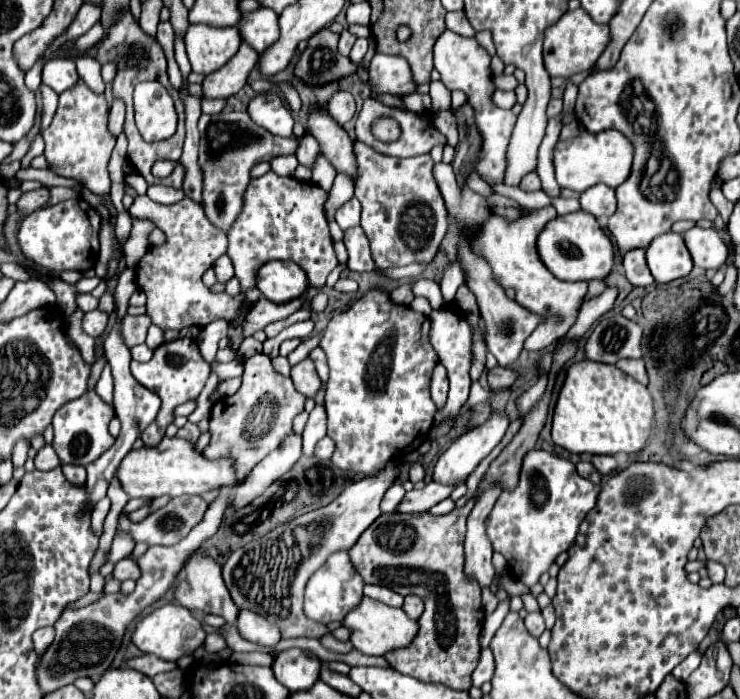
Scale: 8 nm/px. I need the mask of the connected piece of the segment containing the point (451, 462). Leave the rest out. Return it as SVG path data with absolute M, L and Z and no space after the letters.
M492 414L488 422L484 422L482 426L472 428L470 432L466 432L466 434L460 436L458 440L454 440L454 442L450 444L450 448L438 458L438 462L436 462L436 466L434 466L432 480L434 480L436 484L452 486L452 488L466 484L468 476L476 470L476 466L500 444L500 440L502 440L506 428L508 428L508 418L506 418L504 414Z

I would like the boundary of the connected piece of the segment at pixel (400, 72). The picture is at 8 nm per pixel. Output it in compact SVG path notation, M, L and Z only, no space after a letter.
M376 52L370 62L370 88L384 94L408 94L414 92L416 84L404 58Z

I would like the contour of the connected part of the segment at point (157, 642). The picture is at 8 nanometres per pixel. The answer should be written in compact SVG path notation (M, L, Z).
M166 604L158 610L154 610L150 616L146 616L142 622L138 622L136 632L132 634L132 642L144 652L154 654L162 660L180 660L182 656L192 656L196 648L204 646L206 632L202 628L202 622L184 606L180 604Z

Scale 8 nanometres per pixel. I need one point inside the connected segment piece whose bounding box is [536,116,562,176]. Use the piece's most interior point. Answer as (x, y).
(546, 148)

